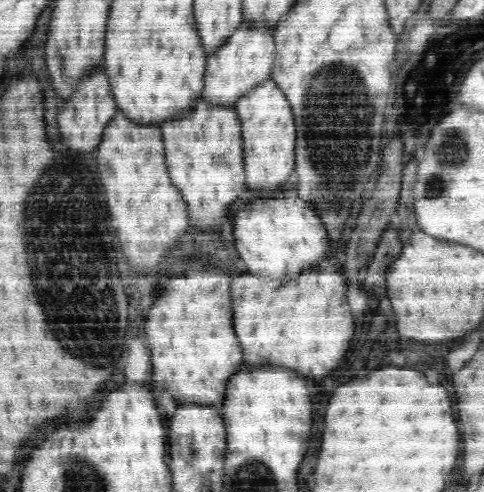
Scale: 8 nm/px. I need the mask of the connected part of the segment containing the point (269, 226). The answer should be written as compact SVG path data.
M292 186L267 198L244 200L233 219L233 238L249 272L261 278L295 278L301 274L301 270L317 266L337 251L316 211L297 196Z

